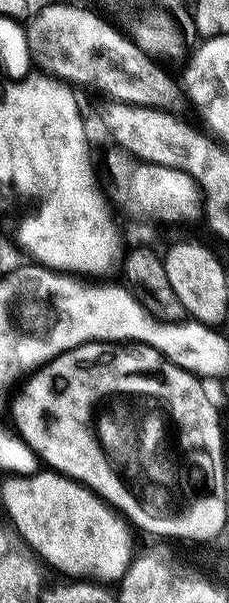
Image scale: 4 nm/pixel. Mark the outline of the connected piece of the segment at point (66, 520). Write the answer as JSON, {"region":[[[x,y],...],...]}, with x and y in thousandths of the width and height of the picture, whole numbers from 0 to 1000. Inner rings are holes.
{"region":[[[227,778],[214,824],[240,831],[240,871],[205,877],[205,900],[188,900],[188,917],[166,917],[157,925],[271,947],[284,952],[271,955],[336,964],[419,964],[445,970],[524,964],[590,925],[581,900],[563,896],[568,869],[441,823]],[[249,834],[266,834],[266,857],[249,857]]]}

